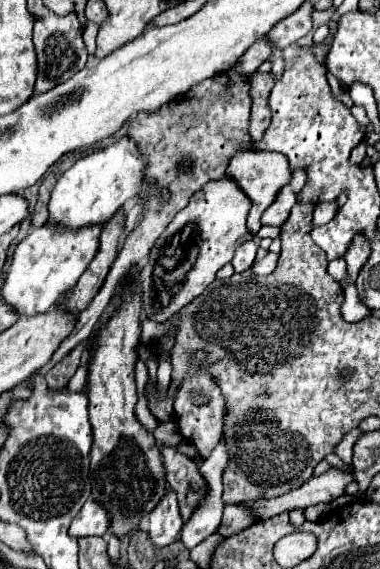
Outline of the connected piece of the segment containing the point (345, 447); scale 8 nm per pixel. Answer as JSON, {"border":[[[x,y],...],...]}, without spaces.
{"border":[[[354,429],[350,435],[346,435],[346,439],[338,445],[338,451],[336,451],[336,455],[344,461],[344,463],[348,463],[348,465],[352,465],[352,449],[354,449],[354,445],[356,445],[356,441],[360,439],[364,435],[364,431],[360,431],[360,429]]]}

